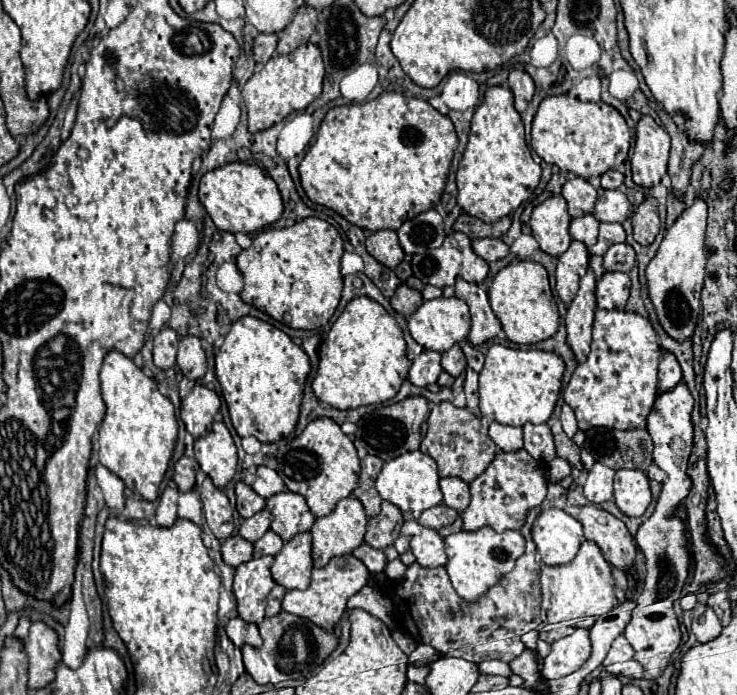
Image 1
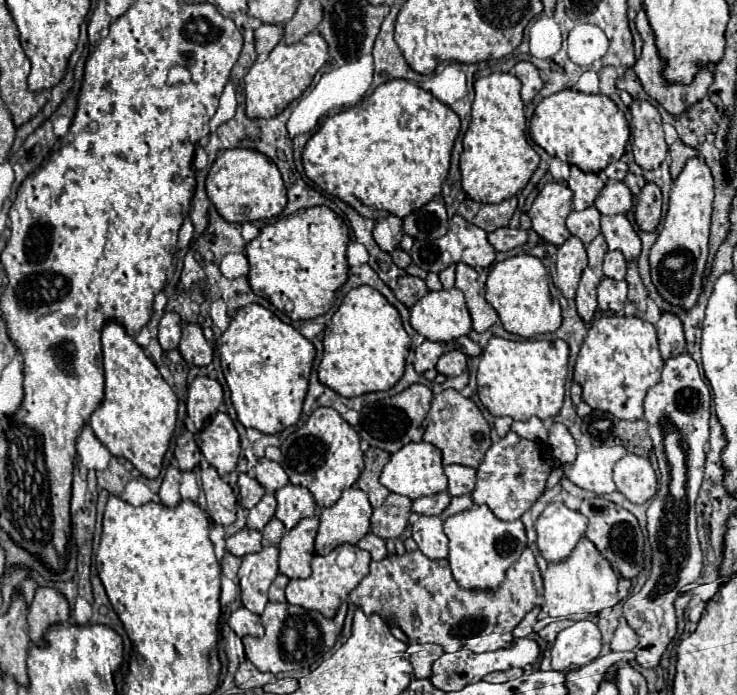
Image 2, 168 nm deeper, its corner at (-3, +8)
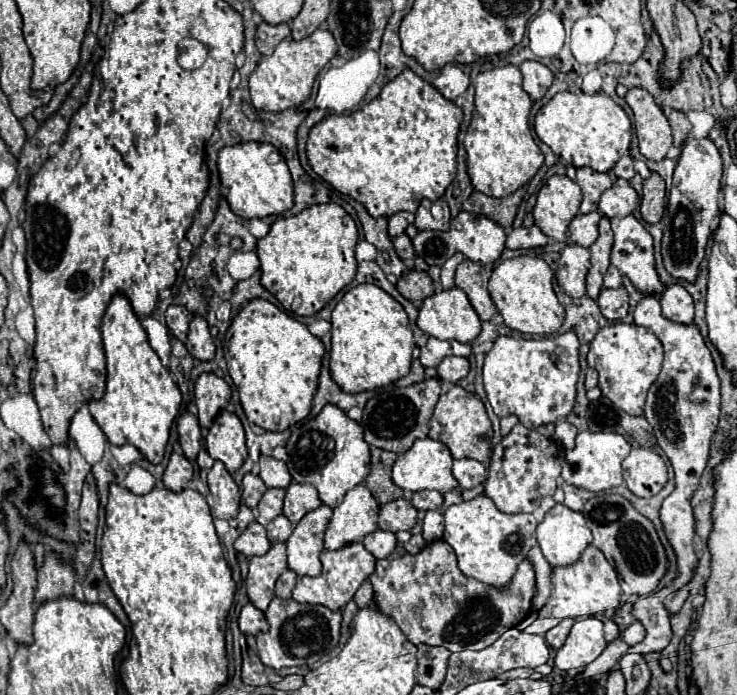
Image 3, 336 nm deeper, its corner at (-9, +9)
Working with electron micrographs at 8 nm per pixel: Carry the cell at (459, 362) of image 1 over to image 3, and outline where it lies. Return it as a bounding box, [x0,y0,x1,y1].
[438,356,468,384]

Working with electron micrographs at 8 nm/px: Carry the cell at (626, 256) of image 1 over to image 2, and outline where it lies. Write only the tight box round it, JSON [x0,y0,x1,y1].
[604,251,626,279]

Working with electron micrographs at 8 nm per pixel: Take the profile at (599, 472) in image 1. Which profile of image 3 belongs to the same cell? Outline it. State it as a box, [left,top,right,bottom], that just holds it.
[562,430,630,492]

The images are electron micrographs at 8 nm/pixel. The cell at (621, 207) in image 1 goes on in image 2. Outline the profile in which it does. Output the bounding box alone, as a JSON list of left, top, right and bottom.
[596,181,632,215]

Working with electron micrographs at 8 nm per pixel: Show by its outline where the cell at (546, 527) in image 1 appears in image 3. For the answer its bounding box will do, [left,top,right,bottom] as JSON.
[536,504,592,568]

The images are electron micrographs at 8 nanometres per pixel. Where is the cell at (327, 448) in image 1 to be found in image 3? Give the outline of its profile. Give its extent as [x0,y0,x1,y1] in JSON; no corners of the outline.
[286,404,370,508]

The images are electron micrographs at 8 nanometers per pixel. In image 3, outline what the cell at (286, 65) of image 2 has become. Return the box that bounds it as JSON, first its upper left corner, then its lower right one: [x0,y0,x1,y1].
[250,28,338,112]

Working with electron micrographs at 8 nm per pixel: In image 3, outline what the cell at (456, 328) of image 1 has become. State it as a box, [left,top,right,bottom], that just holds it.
[418,288,482,344]

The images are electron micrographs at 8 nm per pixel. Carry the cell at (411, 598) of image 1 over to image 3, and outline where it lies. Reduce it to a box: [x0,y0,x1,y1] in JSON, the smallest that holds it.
[372,542,536,652]

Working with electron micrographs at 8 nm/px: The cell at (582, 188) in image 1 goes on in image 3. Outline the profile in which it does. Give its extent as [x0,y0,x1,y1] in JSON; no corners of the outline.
[574,168,612,214]

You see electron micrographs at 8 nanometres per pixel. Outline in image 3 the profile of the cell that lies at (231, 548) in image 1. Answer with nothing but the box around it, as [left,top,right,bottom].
[234,522,270,558]

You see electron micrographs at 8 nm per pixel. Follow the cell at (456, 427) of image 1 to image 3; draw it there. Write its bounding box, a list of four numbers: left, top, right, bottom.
[430,384,492,462]

